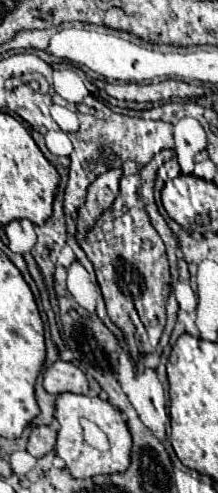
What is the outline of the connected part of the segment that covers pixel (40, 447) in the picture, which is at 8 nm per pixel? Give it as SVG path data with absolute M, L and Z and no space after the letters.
M33 426L27 440L27 452L35 458L41 458L53 448L55 448L55 432L49 426Z

